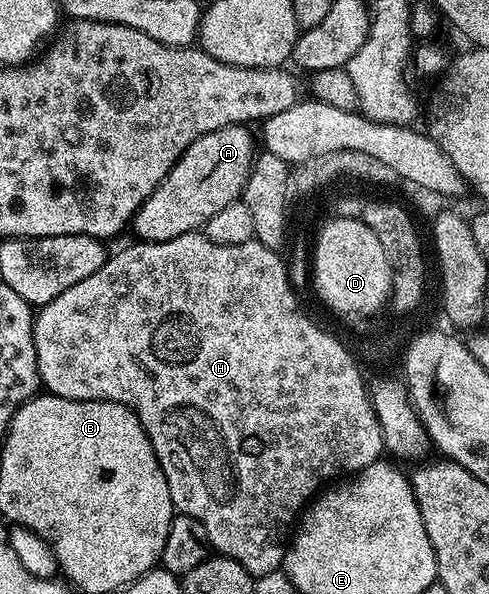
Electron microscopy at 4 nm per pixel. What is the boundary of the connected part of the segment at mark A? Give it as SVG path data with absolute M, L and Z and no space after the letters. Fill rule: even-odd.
M228 124L219 130L211 130L211 134L203 134L187 146L187 150L177 160L175 166L163 178L159 186L150 194L143 206L133 215L131 232L138 241L167 242L171 238L179 238L185 232L196 232L204 229L207 218L212 218L216 212L223 210L223 206L231 206L231 202L242 199L245 183L253 165L255 136L244 124Z

